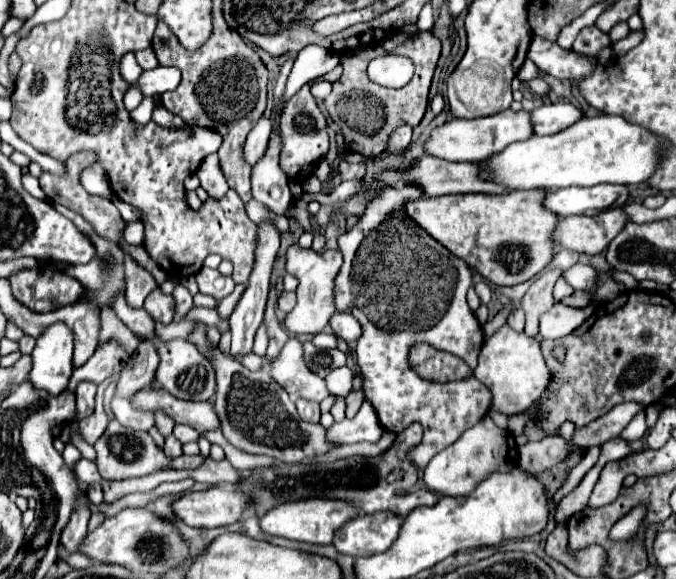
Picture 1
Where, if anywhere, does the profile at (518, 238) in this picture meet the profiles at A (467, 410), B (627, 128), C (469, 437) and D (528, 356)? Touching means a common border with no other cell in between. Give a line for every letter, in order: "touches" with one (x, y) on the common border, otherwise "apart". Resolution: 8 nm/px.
A: touches (435, 239)
B: touches (526, 189)
C: apart
D: apart

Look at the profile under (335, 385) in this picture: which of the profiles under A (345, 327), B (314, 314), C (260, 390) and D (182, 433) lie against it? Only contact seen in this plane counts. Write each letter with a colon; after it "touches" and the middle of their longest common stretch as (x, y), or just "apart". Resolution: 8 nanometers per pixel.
A: apart
B: apart
C: apart
D: apart

